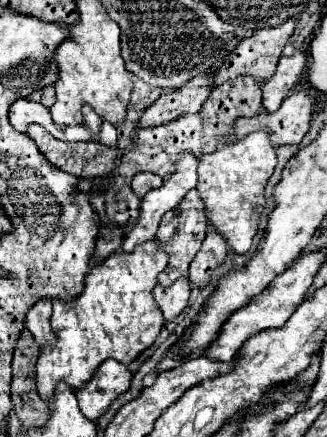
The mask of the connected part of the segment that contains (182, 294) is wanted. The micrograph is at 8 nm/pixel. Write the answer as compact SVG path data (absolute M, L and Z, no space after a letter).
M187 277L177 279L171 287L157 285L153 289L155 301L157 301L159 309L163 311L165 321L173 321L183 311L183 307L187 305L187 299L189 299L189 291L191 291L191 283Z

